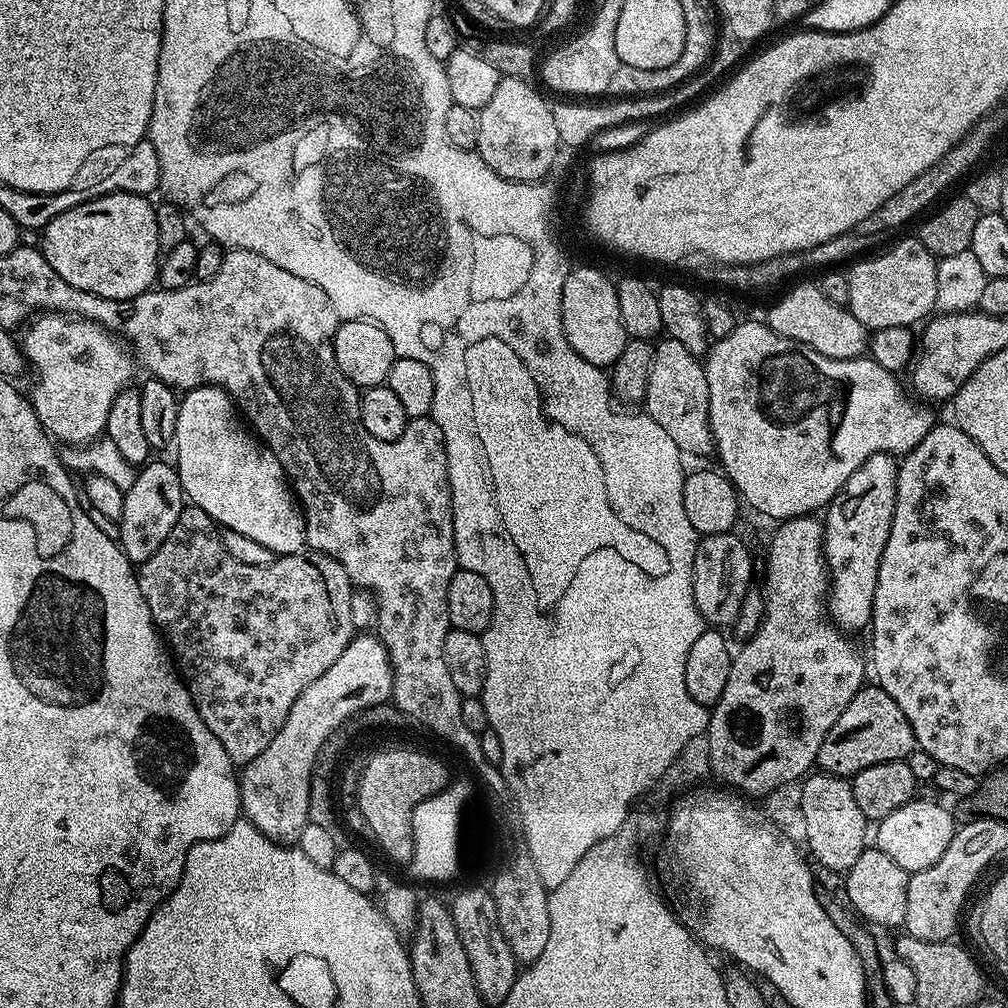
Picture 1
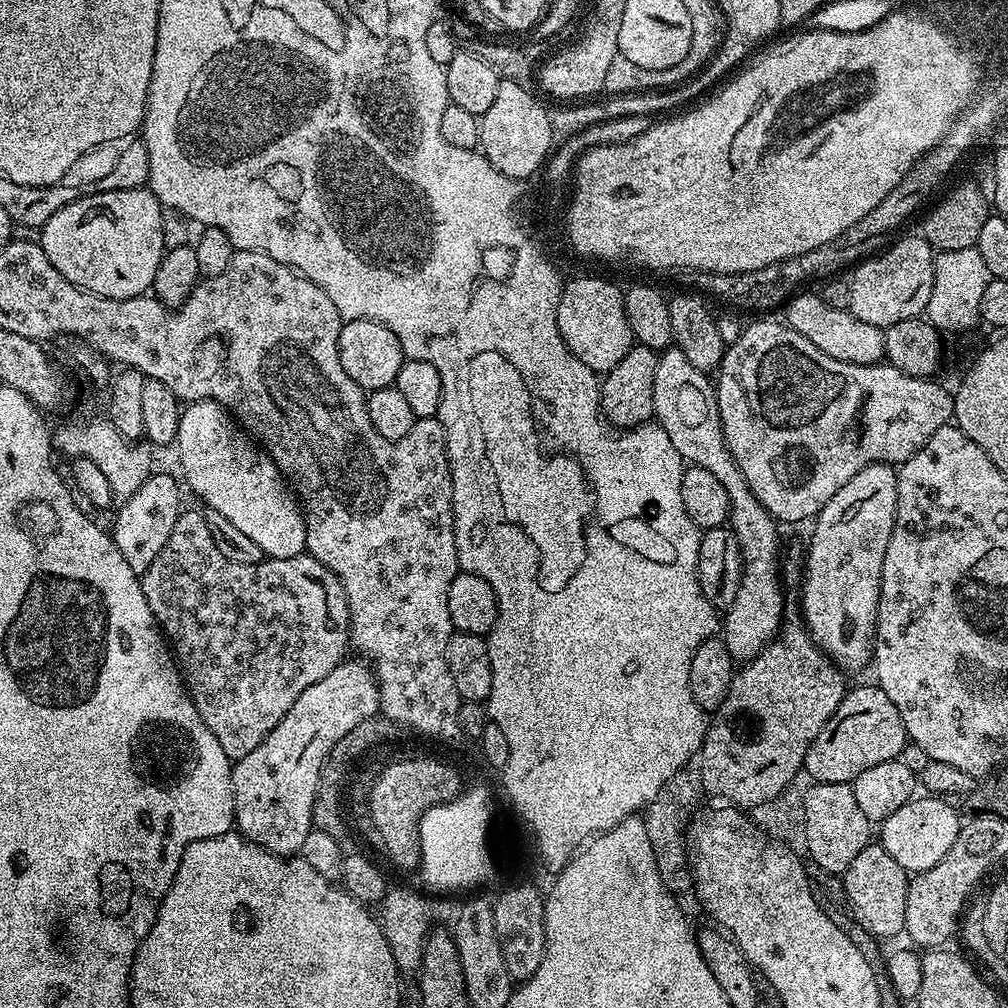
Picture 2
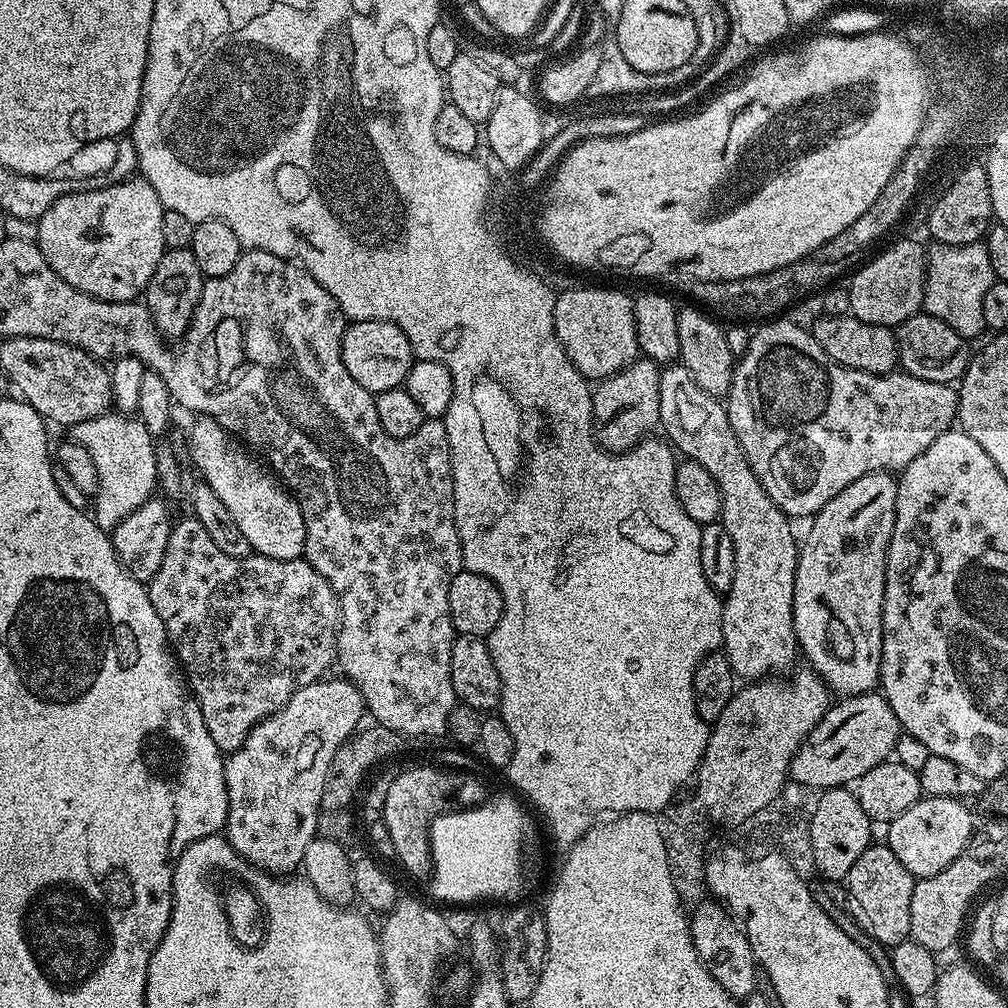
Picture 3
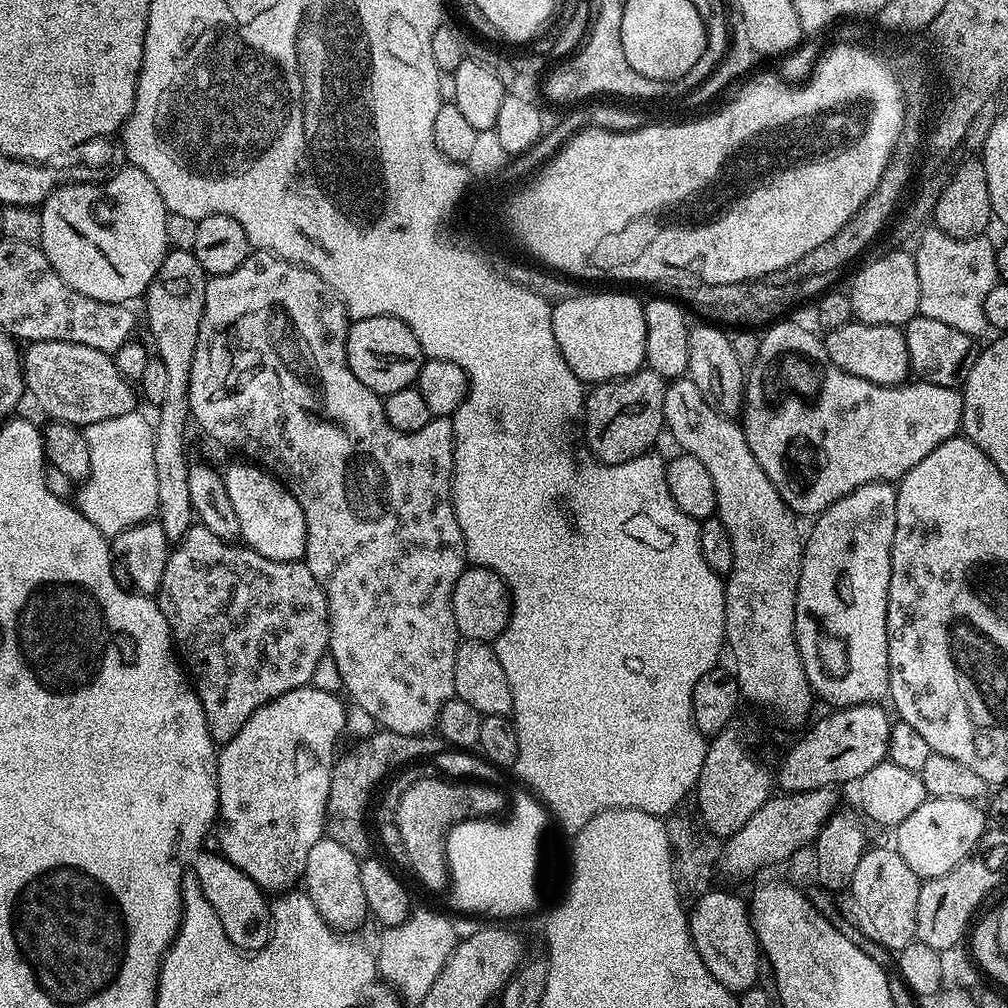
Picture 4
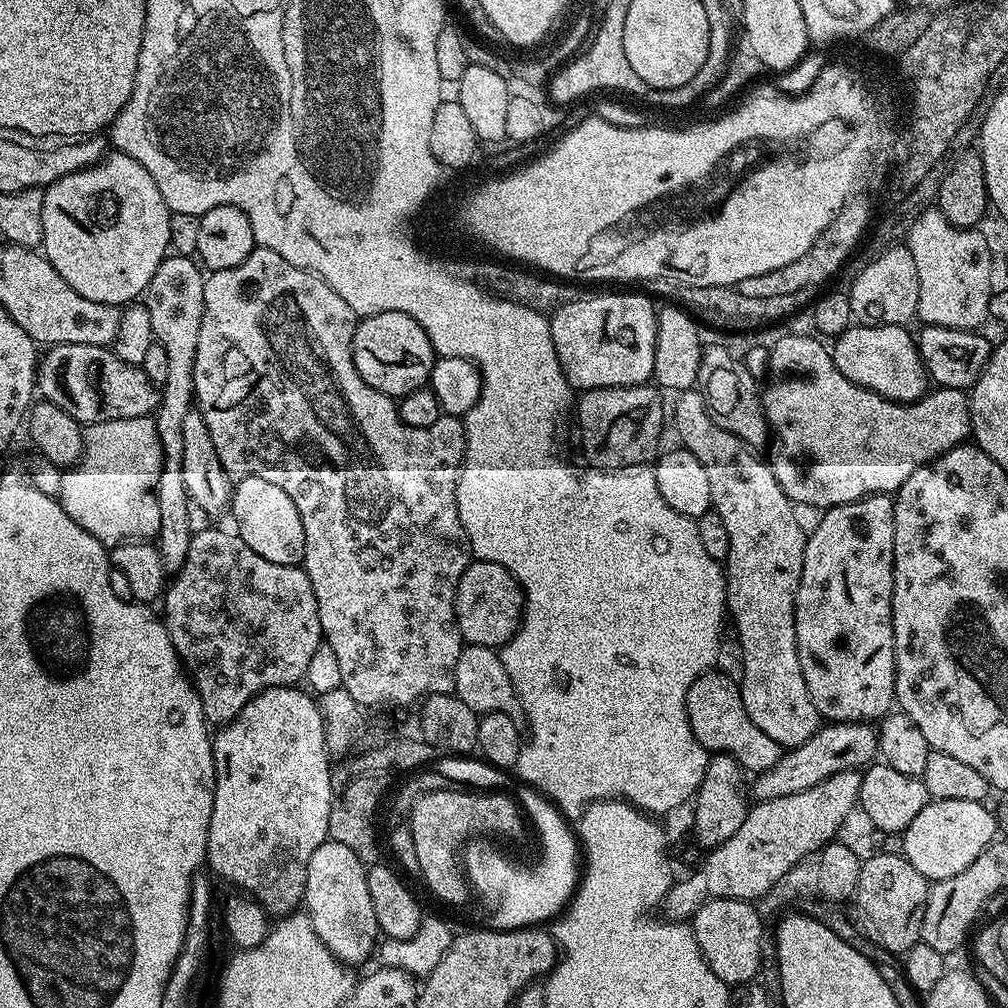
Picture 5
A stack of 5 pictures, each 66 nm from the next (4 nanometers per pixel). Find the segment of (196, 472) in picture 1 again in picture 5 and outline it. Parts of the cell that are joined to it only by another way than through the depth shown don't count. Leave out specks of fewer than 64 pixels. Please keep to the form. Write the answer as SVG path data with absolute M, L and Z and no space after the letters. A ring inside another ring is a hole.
M247 476L236 480L232 490L231 519L236 519L235 531L254 550L275 564L299 565L304 558L304 535L302 518L298 518L298 506L290 502L290 494L282 491L282 486L266 482L266 478Z

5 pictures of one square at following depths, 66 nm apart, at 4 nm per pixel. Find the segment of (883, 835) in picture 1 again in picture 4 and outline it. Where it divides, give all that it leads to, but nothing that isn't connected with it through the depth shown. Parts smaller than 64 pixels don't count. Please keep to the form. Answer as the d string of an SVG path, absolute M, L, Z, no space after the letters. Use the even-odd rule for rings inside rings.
M931 797L906 818L906 822L896 825L894 847L897 854L921 878L941 876L954 866L958 866L973 852L977 851L986 831L984 812L979 803L962 798Z

